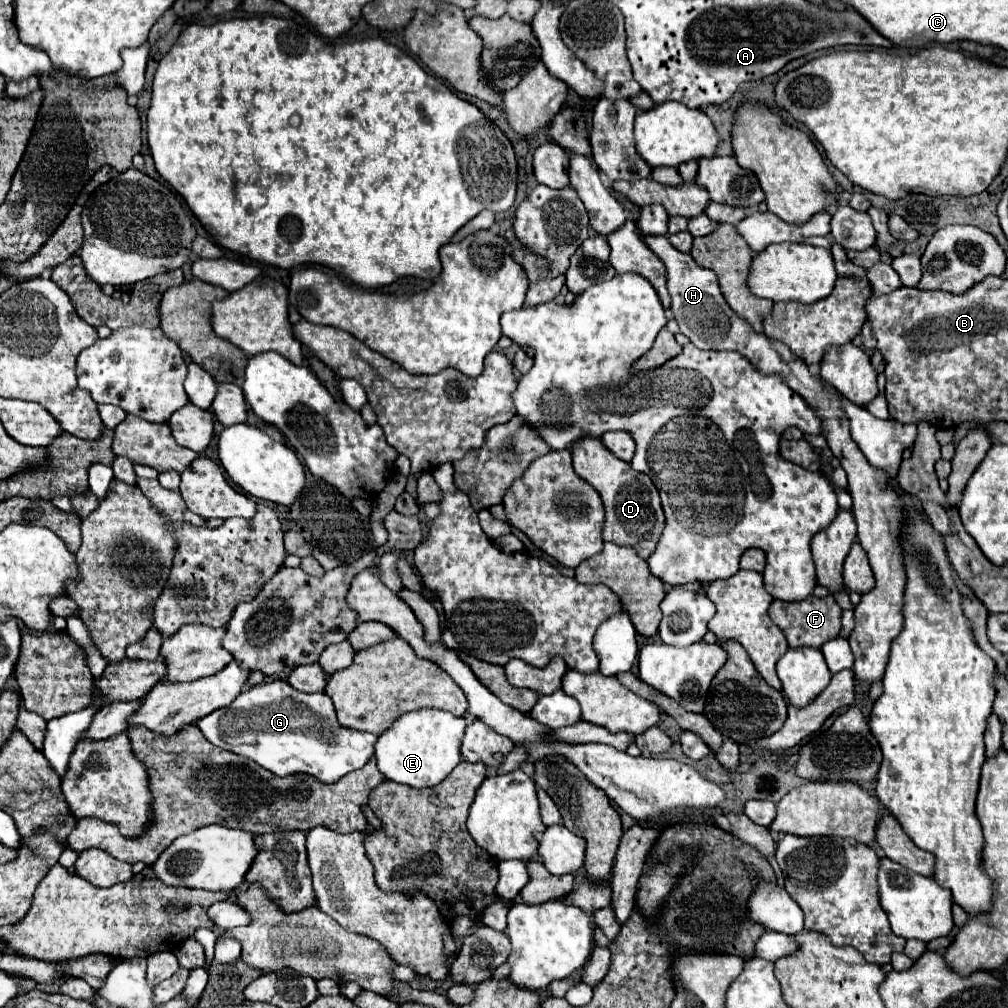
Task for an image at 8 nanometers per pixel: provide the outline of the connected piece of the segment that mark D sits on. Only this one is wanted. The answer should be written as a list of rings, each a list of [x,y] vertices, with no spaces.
[[[582,437],[572,443],[572,465],[574,471],[586,479],[602,497],[606,507],[606,521],[604,521],[604,541],[612,541],[616,545],[634,547],[642,559],[648,559],[656,543],[662,535],[664,527],[664,513],[658,497],[658,489],[654,487],[652,479],[644,473],[636,473],[630,463],[620,461],[614,457],[606,445],[602,445],[600,437]]]

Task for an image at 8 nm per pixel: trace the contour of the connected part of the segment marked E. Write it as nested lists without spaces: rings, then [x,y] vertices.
[[[420,709],[402,715],[374,745],[376,763],[386,779],[414,789],[434,787],[460,763],[460,743],[464,737],[466,719],[454,717],[442,709]]]

